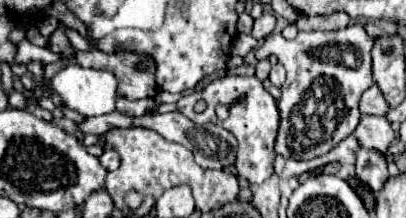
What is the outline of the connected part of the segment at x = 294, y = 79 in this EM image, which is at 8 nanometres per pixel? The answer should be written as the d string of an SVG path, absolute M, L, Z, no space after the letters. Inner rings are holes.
M348 24L348 28L332 30L332 32L298 32L294 40L286 40L282 34L270 34L256 52L258 60L268 58L270 54L278 56L278 62L286 70L286 82L280 86L278 98L278 112L280 112L280 128L276 136L274 150L284 158L294 160L312 160L316 156L324 156L340 140L350 136L360 122L358 102L366 88L374 84L372 80L372 50L374 40L366 34L364 26Z

